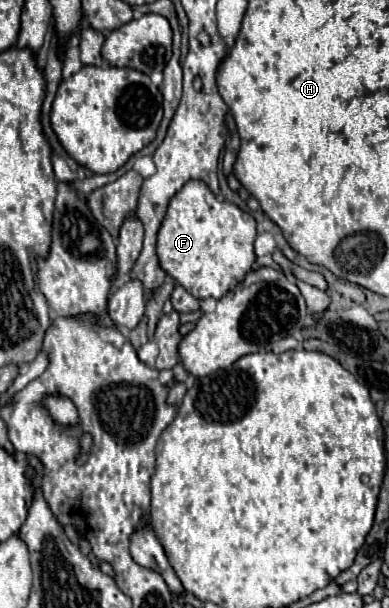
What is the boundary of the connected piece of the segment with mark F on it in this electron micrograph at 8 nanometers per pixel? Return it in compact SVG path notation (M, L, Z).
M190 181L168 205L158 233L158 259L162 269L196 299L220 299L232 291L252 269L256 221L232 203L218 201L202 181Z

